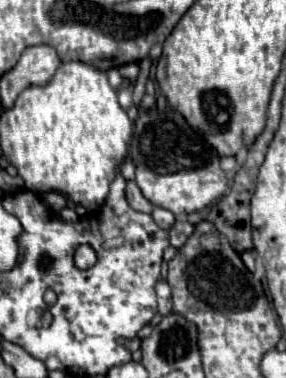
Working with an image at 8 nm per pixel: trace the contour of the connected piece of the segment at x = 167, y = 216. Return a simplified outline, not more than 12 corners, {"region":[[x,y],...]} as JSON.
{"region":[[154,208],[152,218],[160,228],[170,230],[174,214]]}

